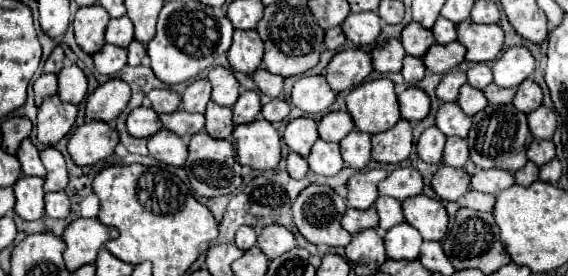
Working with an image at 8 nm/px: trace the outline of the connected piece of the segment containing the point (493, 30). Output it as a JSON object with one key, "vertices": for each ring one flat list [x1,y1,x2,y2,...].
{"vertices":[[464,20,456,26,458,42,466,46,466,60,490,62,498,56,504,44,504,32,498,24,476,24]]}

